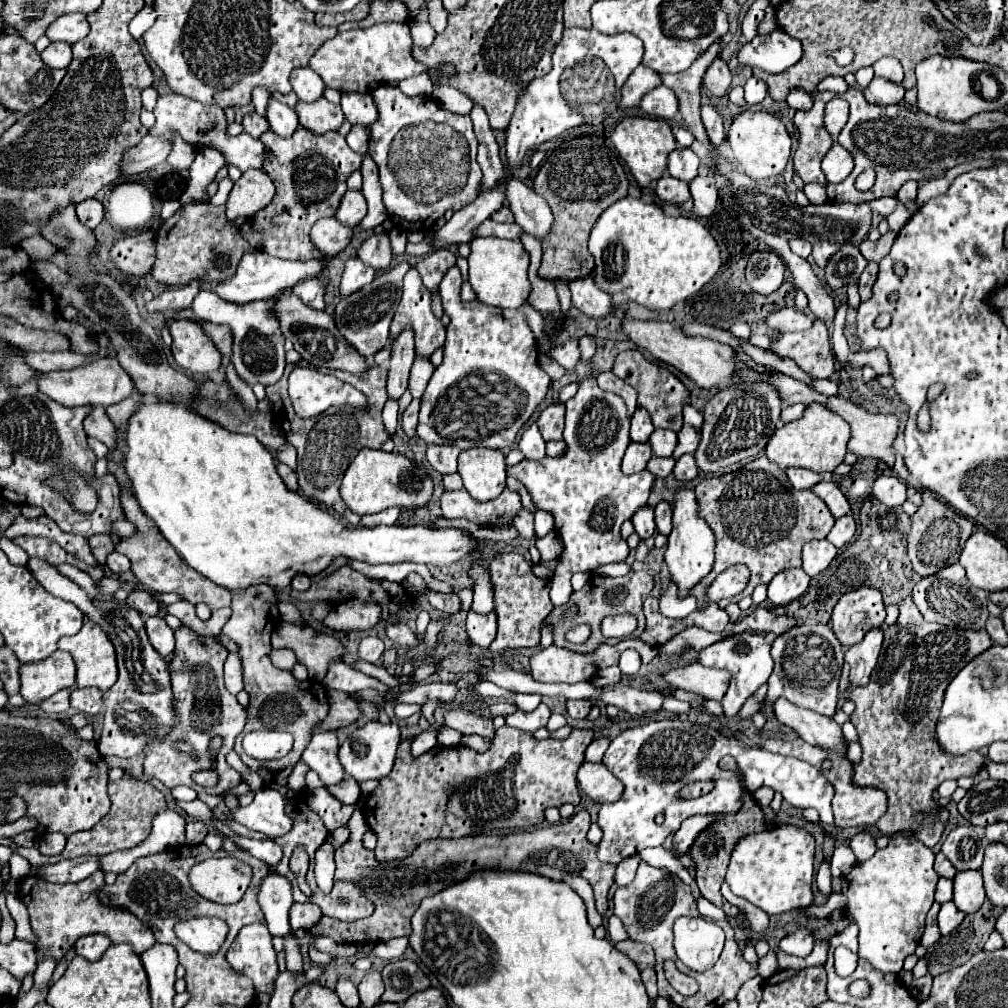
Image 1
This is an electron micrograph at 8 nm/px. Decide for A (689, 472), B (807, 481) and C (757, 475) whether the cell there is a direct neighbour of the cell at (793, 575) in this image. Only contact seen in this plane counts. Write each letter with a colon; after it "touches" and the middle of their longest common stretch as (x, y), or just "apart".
A: apart
B: apart
C: touches (781, 571)

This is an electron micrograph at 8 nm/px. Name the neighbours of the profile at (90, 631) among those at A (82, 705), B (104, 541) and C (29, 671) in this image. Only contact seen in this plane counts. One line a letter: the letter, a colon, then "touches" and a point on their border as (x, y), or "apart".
A: touches (90, 687)
B: apart
C: touches (73, 662)

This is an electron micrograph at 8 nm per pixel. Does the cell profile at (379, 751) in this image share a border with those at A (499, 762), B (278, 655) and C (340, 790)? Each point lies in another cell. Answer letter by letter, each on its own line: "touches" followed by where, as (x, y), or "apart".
A: touches (393, 763)
B: apart
C: touches (353, 778)

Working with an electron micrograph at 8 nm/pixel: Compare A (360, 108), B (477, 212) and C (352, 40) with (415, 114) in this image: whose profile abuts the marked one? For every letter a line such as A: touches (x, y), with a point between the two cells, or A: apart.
A: touches (376, 108)
B: touches (468, 204)
C: touches (382, 85)

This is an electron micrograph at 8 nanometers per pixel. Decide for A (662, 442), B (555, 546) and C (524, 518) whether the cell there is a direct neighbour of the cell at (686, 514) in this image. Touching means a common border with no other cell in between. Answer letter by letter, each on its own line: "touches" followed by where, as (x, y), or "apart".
A: apart
B: apart
C: apart

